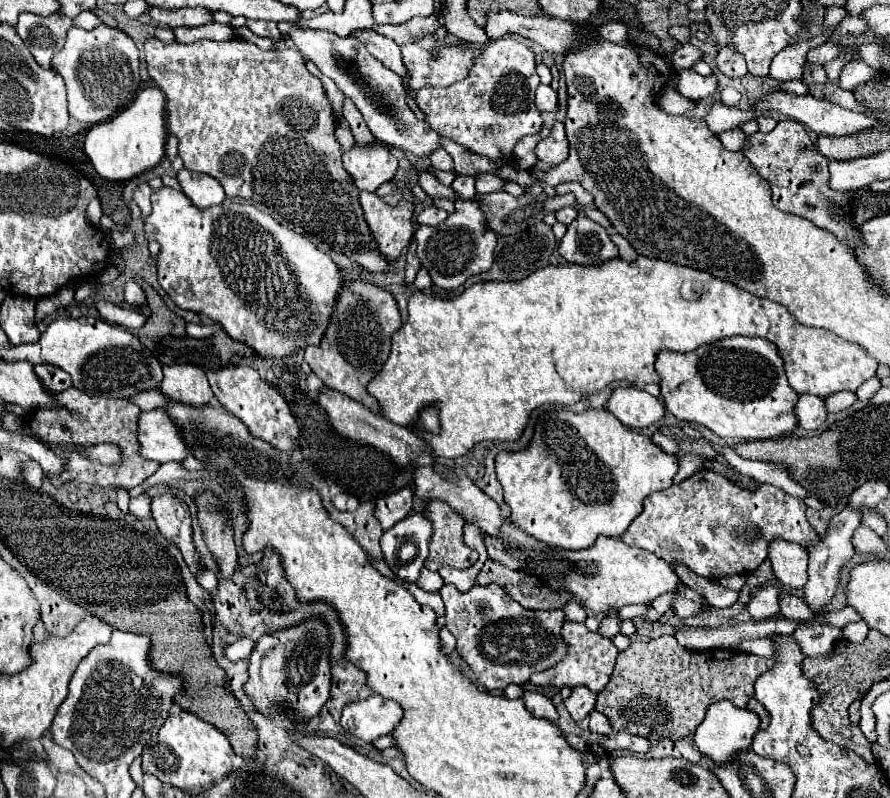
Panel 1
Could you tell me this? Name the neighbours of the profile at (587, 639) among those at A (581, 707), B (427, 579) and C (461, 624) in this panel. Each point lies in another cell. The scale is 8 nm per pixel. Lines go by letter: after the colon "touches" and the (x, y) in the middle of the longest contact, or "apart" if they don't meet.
A: touches (586, 687)
B: apart
C: touches (559, 661)

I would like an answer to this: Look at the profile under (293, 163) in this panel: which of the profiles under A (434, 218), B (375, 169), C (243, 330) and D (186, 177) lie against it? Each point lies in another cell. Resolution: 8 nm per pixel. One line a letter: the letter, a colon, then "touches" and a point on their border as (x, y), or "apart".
A: apart
B: touches (348, 173)
C: touches (302, 235)
D: touches (211, 176)

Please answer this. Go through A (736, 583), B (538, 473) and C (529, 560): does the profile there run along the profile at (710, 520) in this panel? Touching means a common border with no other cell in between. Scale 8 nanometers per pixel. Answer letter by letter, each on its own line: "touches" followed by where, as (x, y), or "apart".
A: touches (731, 574)
B: touches (643, 507)
C: touches (648, 551)

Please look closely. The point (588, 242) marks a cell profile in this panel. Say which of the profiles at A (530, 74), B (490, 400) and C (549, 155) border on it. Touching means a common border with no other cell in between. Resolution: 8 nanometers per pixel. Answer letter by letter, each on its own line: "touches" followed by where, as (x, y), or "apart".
A: apart
B: touches (592, 264)
C: apart

